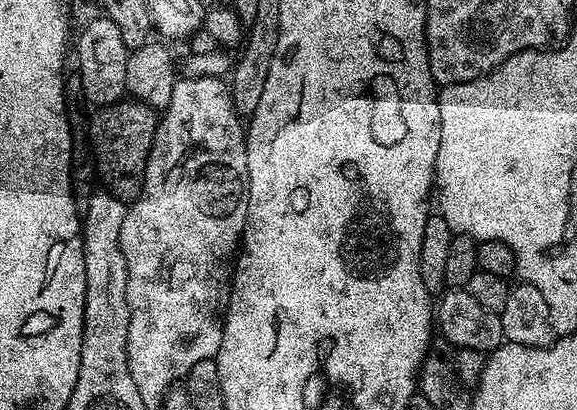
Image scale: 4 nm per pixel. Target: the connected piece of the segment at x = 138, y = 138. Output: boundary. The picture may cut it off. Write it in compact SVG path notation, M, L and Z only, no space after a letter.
M124 98L117 104L100 107L96 112L99 113L89 122L89 129L98 175L118 200L135 200L143 189L145 166L155 141L156 109L141 104L134 98Z

